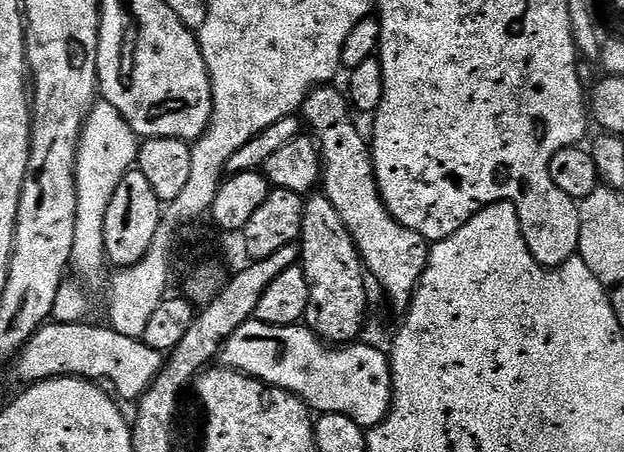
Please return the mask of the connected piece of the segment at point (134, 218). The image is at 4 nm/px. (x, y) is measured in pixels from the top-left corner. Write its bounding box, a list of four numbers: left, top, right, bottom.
[105,169,163,268]

